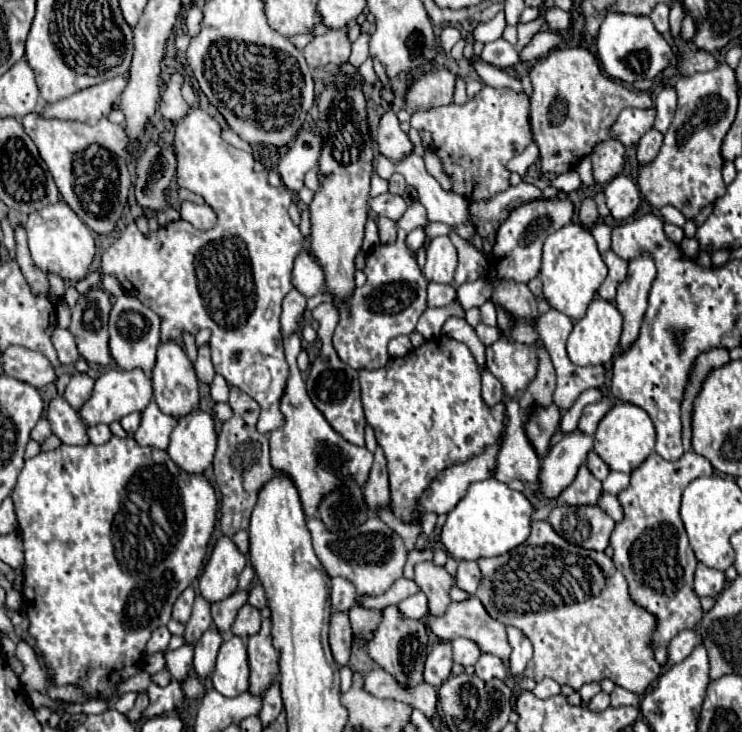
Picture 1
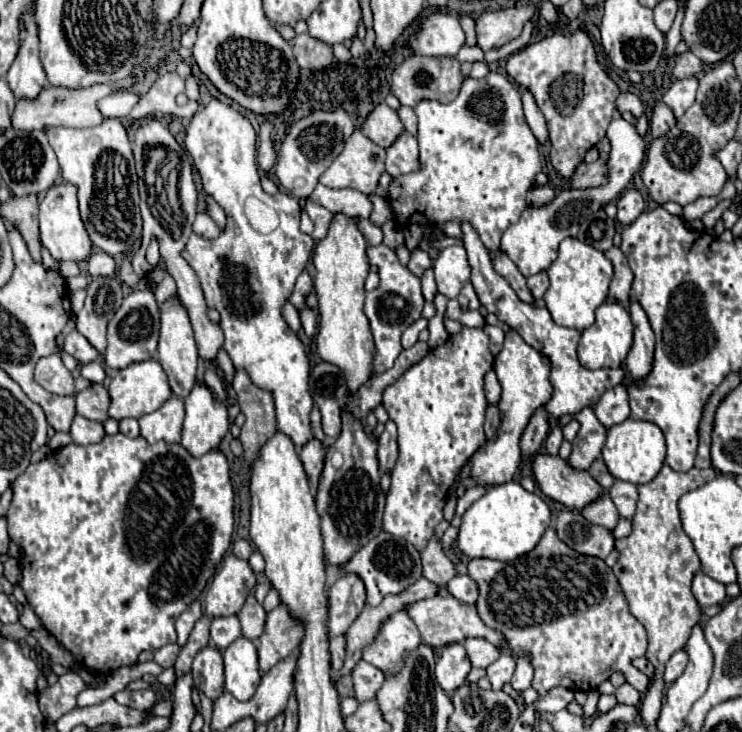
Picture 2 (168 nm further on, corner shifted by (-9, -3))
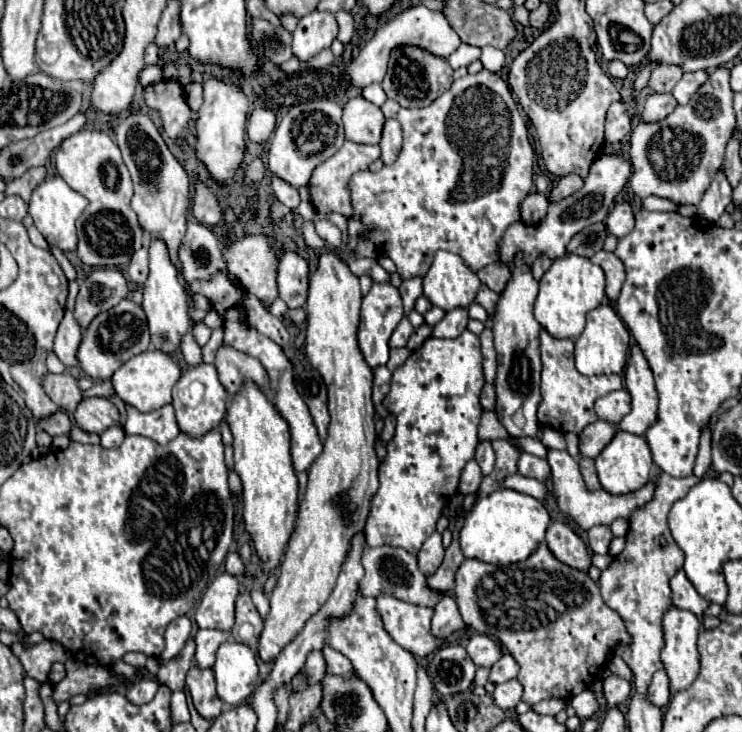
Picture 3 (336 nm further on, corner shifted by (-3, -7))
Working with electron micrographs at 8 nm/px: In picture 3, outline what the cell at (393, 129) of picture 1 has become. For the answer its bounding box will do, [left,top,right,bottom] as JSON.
[344,97,384,145]

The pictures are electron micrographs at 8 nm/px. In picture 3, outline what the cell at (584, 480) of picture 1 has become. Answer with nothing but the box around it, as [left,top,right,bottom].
[588,525,612,555]

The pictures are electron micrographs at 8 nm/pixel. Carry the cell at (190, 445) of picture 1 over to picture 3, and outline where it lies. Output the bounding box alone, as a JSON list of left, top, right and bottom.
[174,365,228,437]

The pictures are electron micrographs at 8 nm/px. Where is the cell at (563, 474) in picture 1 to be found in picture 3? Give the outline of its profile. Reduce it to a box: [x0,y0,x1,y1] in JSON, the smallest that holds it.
[578,423,616,457]

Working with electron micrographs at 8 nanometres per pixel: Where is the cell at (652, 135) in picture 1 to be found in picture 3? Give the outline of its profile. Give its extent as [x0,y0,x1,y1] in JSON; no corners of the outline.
[640,93,676,123]

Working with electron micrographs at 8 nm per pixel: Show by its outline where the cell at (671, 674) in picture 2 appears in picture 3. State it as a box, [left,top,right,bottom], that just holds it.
[648,669,670,707]

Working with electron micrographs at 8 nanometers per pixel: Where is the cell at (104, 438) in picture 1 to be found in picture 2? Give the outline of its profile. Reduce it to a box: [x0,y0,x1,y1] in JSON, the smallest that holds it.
[70,415,104,445]

